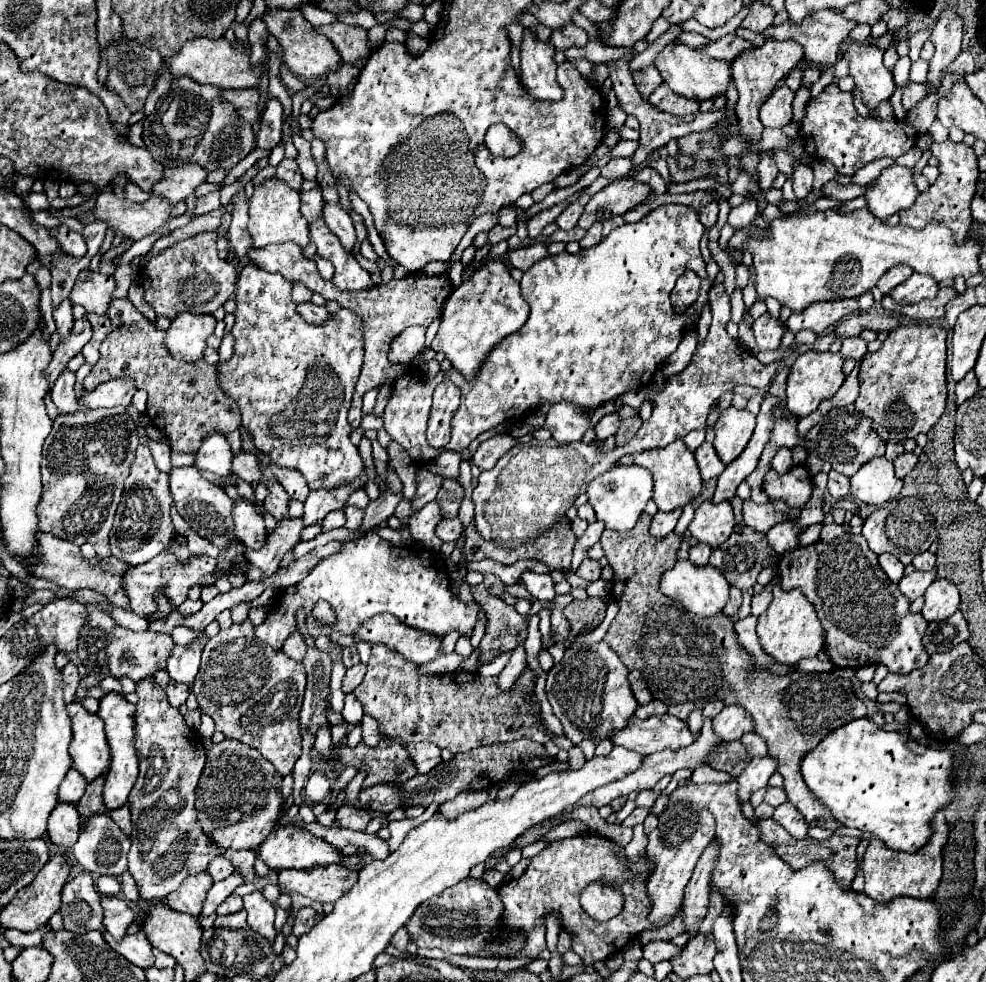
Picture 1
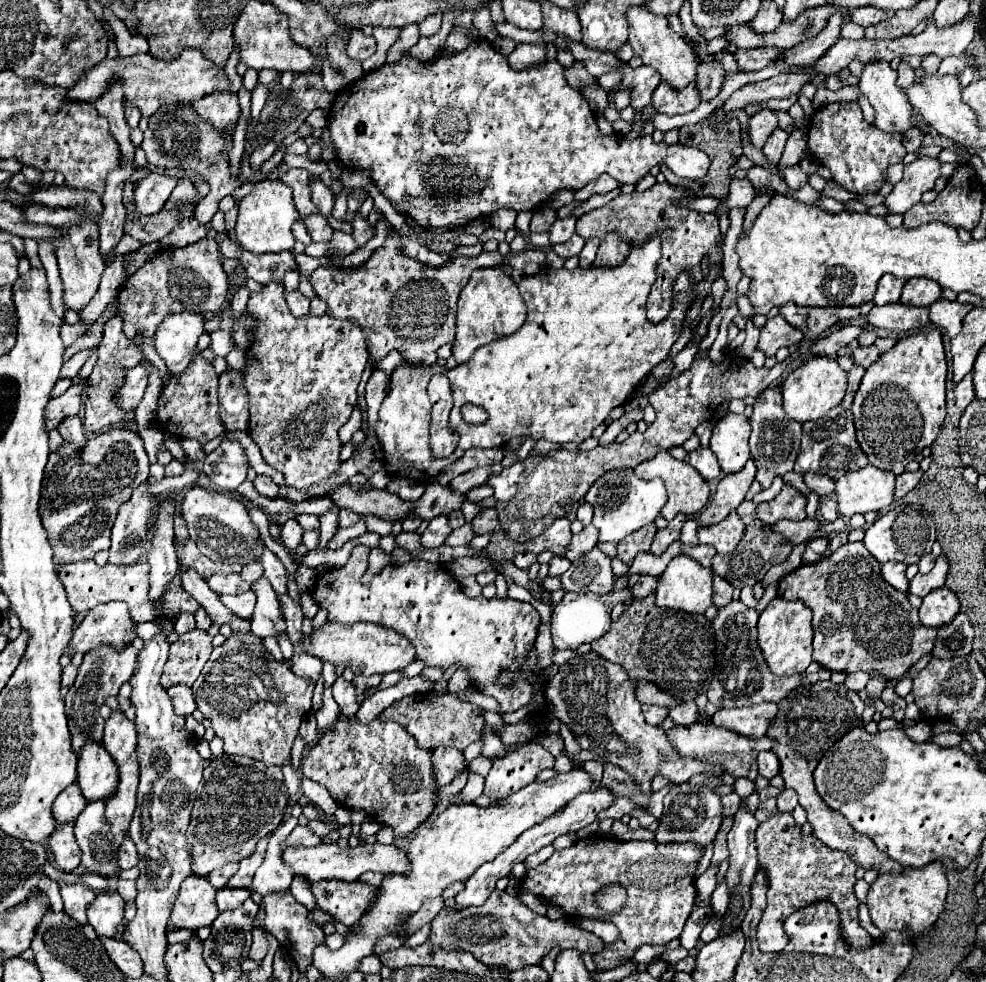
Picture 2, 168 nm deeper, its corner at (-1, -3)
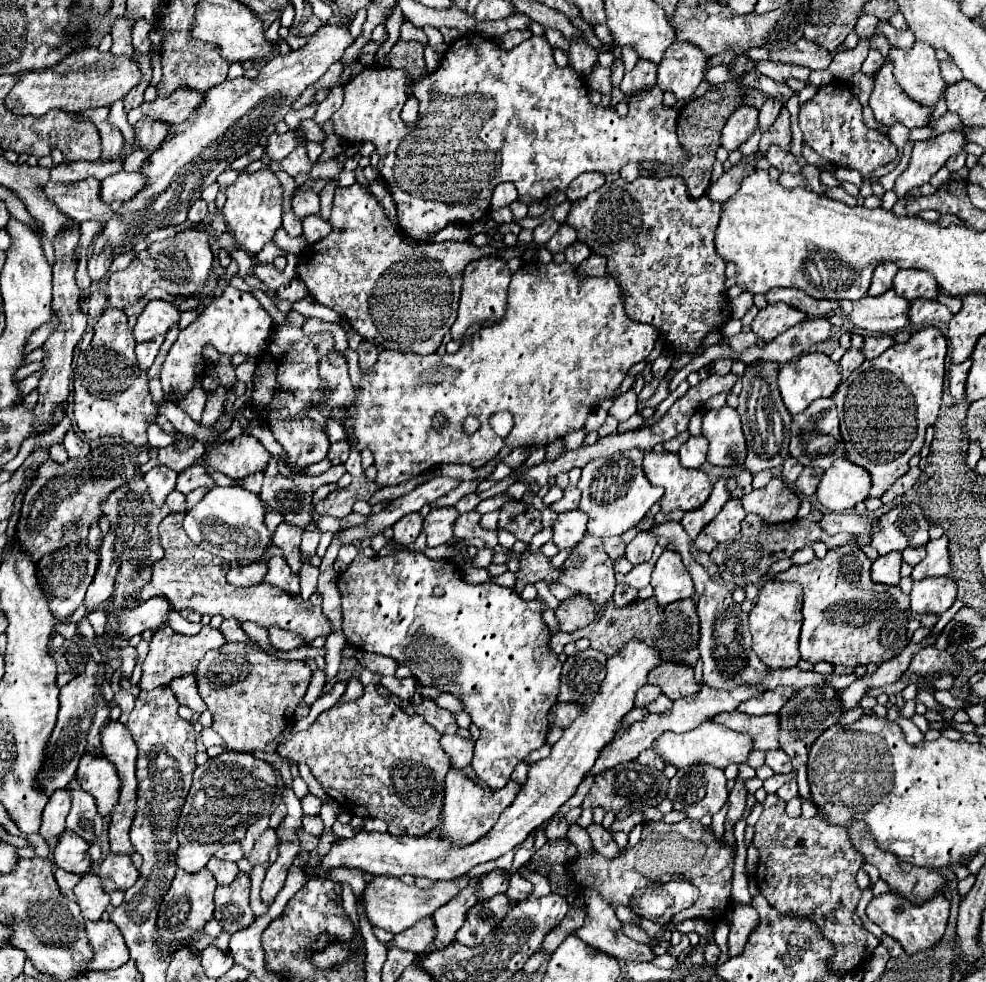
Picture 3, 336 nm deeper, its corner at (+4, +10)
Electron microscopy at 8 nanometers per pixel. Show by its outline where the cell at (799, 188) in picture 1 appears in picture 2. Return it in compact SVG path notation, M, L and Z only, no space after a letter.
M787 166L783 170L783 180L791 190L799 190L807 184L807 174L799 166Z

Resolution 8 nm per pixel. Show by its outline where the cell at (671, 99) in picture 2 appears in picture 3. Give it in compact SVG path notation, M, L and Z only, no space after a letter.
M674 43L658 65L658 87L672 91L678 101L694 95L704 79L706 55L692 43Z

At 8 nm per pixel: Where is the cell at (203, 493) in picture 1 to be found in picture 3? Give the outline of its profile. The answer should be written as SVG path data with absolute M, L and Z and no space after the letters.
M214 487L210 489L184 517L184 531L204 551L224 557L226 561L240 561L244 565L256 561L262 555L254 555L256 549L266 549L272 535L264 525L264 507L256 493L244 487Z

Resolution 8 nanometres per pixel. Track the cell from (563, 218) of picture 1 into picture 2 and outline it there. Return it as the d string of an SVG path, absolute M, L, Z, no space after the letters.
M573 216L563 218L563 220L557 220L557 222L551 226L551 230L549 230L549 246L563 244L563 242L567 242L573 234L575 234L575 218L573 218Z

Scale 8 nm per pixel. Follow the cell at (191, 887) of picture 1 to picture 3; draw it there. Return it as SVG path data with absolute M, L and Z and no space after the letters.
M206 867L198 873L188 873L184 869L178 869L176 877L170 885L170 891L164 895L164 901L162 901L162 907L160 907L160 915L158 915L158 923L156 923L158 943L166 945L170 949L178 947L180 943L188 943L192 933L202 929L204 923L212 919L214 889L216 889L216 879Z

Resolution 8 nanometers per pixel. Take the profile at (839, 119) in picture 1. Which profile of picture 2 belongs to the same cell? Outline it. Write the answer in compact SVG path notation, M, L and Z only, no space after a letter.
M835 102L817 110L809 122L807 146L815 160L827 166L833 180L853 194L873 194L885 184L885 174L891 164L897 164L905 156L901 134L883 132L869 126L863 120L857 102Z

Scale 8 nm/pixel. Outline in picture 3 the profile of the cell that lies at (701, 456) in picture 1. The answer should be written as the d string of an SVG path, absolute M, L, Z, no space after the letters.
M702 435L700 437L690 437L678 451L680 463L684 467L690 467L690 469L698 469L700 465L704 465L706 455L708 455L708 439L704 439Z

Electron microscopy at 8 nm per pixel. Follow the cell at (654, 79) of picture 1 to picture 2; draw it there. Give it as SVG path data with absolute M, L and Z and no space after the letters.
M639 66L637 70L633 68L625 68L623 70L621 86L613 91L608 92L609 103L614 102L615 95L618 91L631 88L631 106L635 110L641 110L645 106L651 104L651 96L655 92L655 88L659 86L661 78L657 76L657 72L649 66Z

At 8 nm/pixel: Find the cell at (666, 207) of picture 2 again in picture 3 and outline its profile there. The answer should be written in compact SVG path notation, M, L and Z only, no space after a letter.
M650 175L638 177L632 183L624 179L604 183L600 189L592 191L584 199L574 201L566 217L566 225L574 227L578 231L578 239L590 245L594 253L608 257L606 271L614 275L624 287L628 317L658 327L660 333L666 335L666 345L672 345L676 353L684 353L694 351L706 333L720 329L730 317L730 303L724 297L726 263L722 255L718 255L714 245L720 211L722 205L710 201L706 195L702 195L700 199L690 197L682 177L658 179Z

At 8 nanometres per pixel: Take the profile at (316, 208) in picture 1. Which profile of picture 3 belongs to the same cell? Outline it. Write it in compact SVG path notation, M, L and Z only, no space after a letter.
M308 215L306 219L302 219L302 227L304 227L304 237L310 241L310 243L316 243L320 239L324 239L332 227L328 221L324 221L320 215Z

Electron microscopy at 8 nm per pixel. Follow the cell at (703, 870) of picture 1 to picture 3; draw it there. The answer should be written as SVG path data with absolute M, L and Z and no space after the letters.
M736 779L736 785L728 795L728 815L726 815L724 827L734 825L742 817L744 807L746 807L746 787L744 787L742 779Z

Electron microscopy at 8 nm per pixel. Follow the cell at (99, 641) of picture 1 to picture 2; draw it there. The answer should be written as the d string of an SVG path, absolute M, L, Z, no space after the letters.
M101 646L93 652L85 654L83 664L79 666L77 680L65 696L65 710L67 710L71 744L73 744L75 754L79 754L81 748L89 742L101 744L101 740L103 740L103 718L99 716L99 712L95 712L95 708L103 706L103 700L107 696L117 696L121 684L125 684L133 676L135 664L137 664L137 650L133 646L127 646L123 652L115 652L109 646Z

